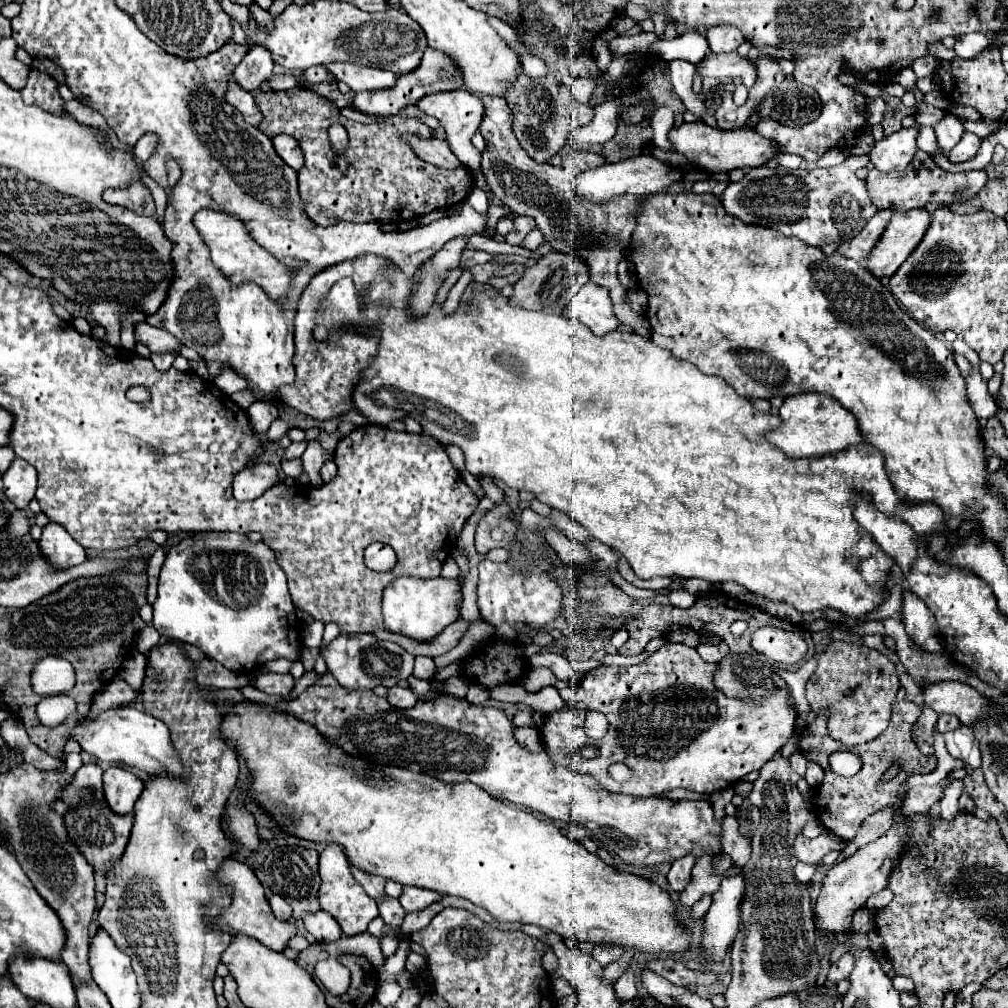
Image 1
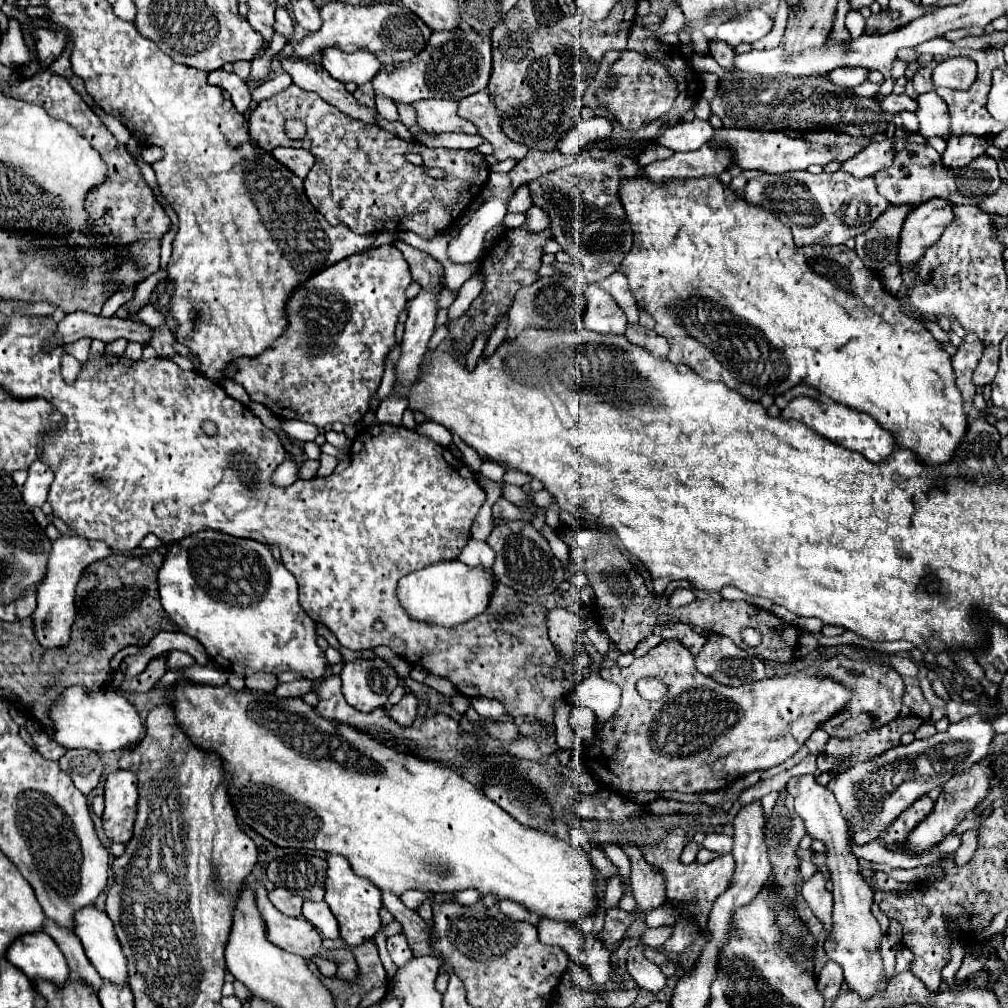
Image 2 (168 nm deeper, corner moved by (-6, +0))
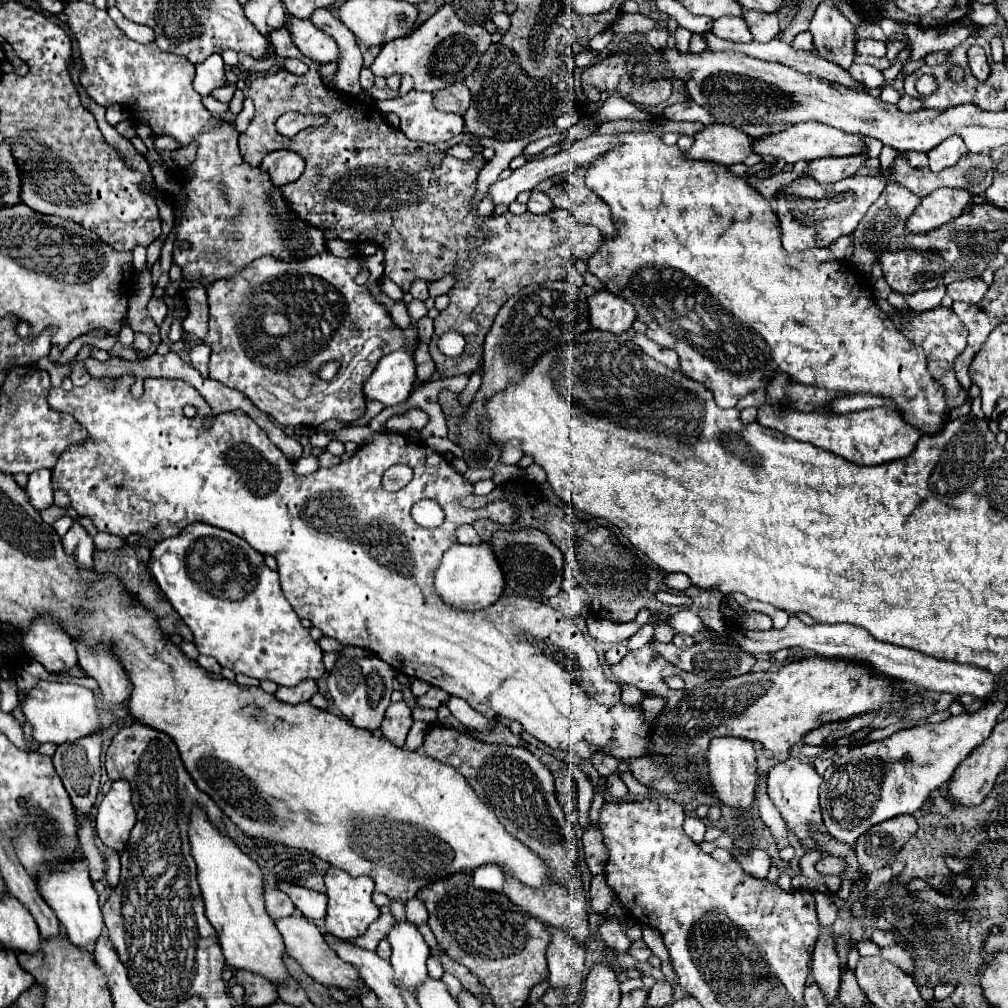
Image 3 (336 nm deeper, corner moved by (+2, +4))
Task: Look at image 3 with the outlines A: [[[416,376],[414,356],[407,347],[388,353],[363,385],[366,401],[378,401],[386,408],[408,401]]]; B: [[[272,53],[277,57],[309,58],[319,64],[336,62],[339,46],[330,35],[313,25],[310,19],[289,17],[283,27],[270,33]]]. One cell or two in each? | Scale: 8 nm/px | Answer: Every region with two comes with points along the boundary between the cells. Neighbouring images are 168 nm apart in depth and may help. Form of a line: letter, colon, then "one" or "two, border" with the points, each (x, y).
A: one
B: two, border (284, 25), (292, 44), (302, 56)

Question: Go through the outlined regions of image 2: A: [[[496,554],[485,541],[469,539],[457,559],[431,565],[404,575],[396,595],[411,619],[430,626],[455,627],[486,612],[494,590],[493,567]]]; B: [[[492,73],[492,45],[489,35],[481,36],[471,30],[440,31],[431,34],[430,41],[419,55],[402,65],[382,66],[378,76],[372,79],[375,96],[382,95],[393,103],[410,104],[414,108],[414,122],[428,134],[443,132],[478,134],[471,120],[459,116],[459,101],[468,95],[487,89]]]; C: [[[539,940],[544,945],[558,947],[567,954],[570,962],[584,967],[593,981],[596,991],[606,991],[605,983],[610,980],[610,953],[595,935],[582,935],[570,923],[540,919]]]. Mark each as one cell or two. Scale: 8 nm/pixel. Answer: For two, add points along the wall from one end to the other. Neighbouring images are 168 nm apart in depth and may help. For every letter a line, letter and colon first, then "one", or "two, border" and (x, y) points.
A: two, border (457, 560), (468, 566), (479, 566), (491, 572)
B: two, border (458, 102), (451, 99), (430, 97), (418, 100), (411, 105)
C: one

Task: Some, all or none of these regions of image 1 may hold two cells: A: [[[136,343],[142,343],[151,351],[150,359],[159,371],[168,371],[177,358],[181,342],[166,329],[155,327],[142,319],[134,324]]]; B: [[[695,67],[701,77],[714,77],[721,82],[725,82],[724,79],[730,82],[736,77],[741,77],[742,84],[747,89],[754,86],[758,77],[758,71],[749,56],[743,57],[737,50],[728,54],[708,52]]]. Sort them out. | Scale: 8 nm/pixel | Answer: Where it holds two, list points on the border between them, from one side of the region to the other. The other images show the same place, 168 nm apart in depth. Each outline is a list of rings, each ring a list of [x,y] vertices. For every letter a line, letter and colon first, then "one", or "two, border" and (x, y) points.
A: two, border (152, 352), (164, 353), (171, 350), (177, 354)
B: one

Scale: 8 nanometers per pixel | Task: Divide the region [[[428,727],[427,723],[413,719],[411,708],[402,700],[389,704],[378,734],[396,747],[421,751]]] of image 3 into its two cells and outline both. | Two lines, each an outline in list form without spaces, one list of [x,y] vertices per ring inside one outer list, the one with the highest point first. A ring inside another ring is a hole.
[[[404,700],[392,702],[386,709],[378,734],[392,745],[405,748],[405,738],[413,725],[413,721],[411,708]]]
[[[414,720],[411,729],[408,731],[407,737],[405,738],[405,748],[410,751],[422,750],[424,745],[424,736],[427,734],[429,725],[419,720]]]

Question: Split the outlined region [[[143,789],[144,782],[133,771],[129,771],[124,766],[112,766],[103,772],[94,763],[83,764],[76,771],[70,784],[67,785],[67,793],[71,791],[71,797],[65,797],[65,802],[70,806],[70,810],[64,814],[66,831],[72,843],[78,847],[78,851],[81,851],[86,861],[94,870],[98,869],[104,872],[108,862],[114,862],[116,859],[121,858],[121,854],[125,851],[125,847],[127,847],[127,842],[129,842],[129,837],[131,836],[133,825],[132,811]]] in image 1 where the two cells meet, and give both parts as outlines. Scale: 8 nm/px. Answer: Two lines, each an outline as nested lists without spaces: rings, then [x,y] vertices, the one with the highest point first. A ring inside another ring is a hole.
[[[94,763],[83,764],[76,771],[73,780],[67,785],[67,793],[71,791],[71,797],[65,797],[65,802],[70,810],[64,814],[64,821],[68,837],[78,847],[78,851],[81,851],[94,870],[104,872],[108,862],[121,858],[125,851],[131,836],[133,814],[117,815],[109,809],[103,796],[102,778],[102,769]]]
[[[112,766],[103,772],[102,786],[109,809],[123,816],[132,814],[135,802],[144,789],[144,782],[124,766]]]

